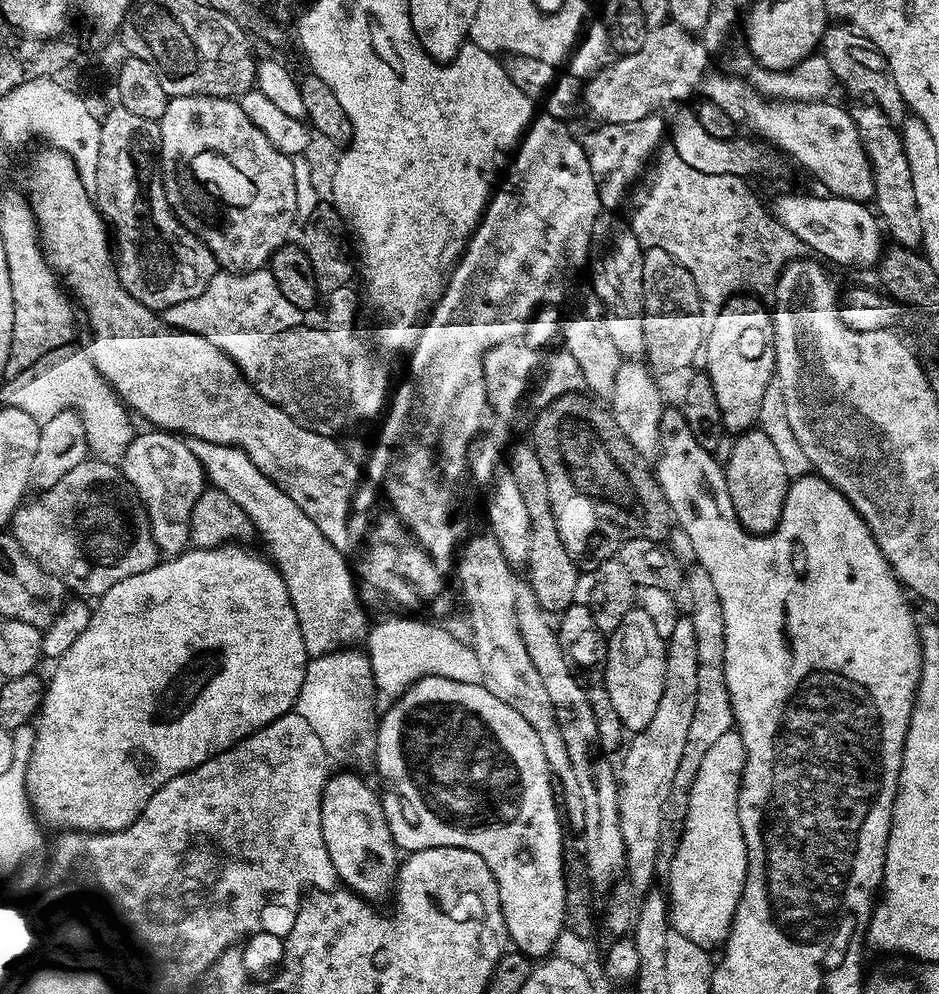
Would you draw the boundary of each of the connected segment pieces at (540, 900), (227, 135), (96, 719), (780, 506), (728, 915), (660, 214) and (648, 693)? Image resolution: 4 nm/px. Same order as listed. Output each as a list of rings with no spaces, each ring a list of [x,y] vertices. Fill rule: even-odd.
[[[422,677],[379,717],[374,759],[384,783],[382,803],[386,822],[397,849],[404,851],[405,848],[408,854],[427,848],[474,850],[494,874],[500,891],[502,918],[515,951],[533,958],[547,957],[560,932],[562,936],[565,931],[562,842],[566,832],[560,829],[562,812],[554,791],[552,771],[542,751],[542,742],[538,742],[538,734],[534,734],[530,722],[526,722],[514,706],[506,706],[502,698],[494,698],[483,684],[467,685],[450,678]]]
[[[172,96],[169,99],[166,110],[158,122],[158,149],[160,148],[160,176],[164,179],[163,195],[167,196],[168,203],[176,206],[180,203],[178,212],[179,219],[188,222],[193,216],[200,220],[199,235],[202,242],[214,254],[217,265],[221,269],[230,272],[253,272],[267,265],[268,259],[280,249],[286,242],[285,237],[280,237],[279,232],[283,230],[284,223],[295,213],[295,188],[293,167],[291,158],[284,153],[280,153],[274,146],[267,141],[266,135],[258,130],[258,126],[242,112],[239,103],[235,99],[226,96]]]
[[[226,543],[218,548],[193,547],[165,559],[165,564],[153,563],[138,574],[114,582],[114,586],[110,586],[110,590],[106,590],[106,594],[99,597],[97,604],[100,605],[97,608],[95,606],[82,636],[94,647],[101,648],[101,652],[96,648],[73,646],[66,655],[55,661],[56,673],[43,689],[40,711],[34,720],[36,737],[28,759],[26,790],[28,802],[41,825],[53,824],[56,828],[64,828],[60,830],[119,829],[133,814],[143,812],[149,798],[166,782],[183,772],[191,772],[213,756],[233,747],[234,741],[243,741],[253,730],[263,730],[279,716],[287,716],[293,711],[299,691],[302,690],[310,655],[304,645],[304,635],[298,626],[298,618],[294,614],[294,606],[286,590],[286,582],[280,577],[275,563],[263,555],[255,556],[247,550],[247,547],[239,543]],[[176,678],[180,678],[180,718],[178,714],[174,716],[174,704],[160,704],[166,694],[172,694],[170,686],[176,686]],[[188,696],[216,696],[216,700],[208,700],[208,704],[204,704],[204,700],[188,700]]]
[[[763,430],[742,432],[733,439],[732,453],[723,465],[724,477],[730,490],[730,502],[734,502],[734,514],[746,531],[762,536],[780,524],[790,491],[788,468],[782,454],[778,454],[778,446],[770,442]]]
[[[735,730],[712,736],[712,744],[699,757],[696,777],[688,788],[688,809],[684,812],[684,833],[680,845],[668,864],[668,919],[671,931],[690,938],[691,942],[707,950],[719,949],[728,939],[732,919],[740,907],[740,895],[746,882],[747,859],[742,858],[742,837],[740,834],[740,777],[744,774],[746,746],[742,746],[740,733]]]
[[[696,170],[696,176],[684,176],[684,184],[672,184],[672,188],[664,188],[664,192],[656,192],[656,188],[652,188],[652,192],[644,192],[644,184],[640,184],[640,192],[636,192],[636,196],[632,196],[632,200],[636,200],[636,222],[630,227],[638,238],[639,243],[644,240],[641,249],[647,250],[654,244],[664,244],[664,250],[666,250],[666,254],[670,254],[670,258],[674,258],[679,264],[686,266],[686,270],[692,268],[690,274],[696,272],[694,280],[700,280],[698,294],[704,292],[704,297],[700,300],[708,300],[708,304],[702,303],[702,314],[704,316],[707,312],[714,312],[716,315],[720,313],[716,309],[716,304],[723,308],[724,306],[720,303],[720,300],[723,300],[725,303],[729,300],[724,297],[724,292],[728,292],[731,297],[751,294],[757,298],[764,298],[767,292],[768,295],[775,293],[780,272],[787,266],[788,261],[799,260],[809,255],[806,242],[802,242],[797,236],[787,232],[781,224],[776,223],[775,219],[766,211],[766,208],[760,205],[759,198],[752,193],[752,188],[748,184],[751,183],[743,176],[735,176],[734,174],[702,174],[702,170]],[[648,216],[652,216],[652,224],[644,224],[644,220],[648,220]]]
[[[639,606],[626,614],[626,618],[622,618],[622,626],[618,626],[618,630],[607,637],[602,684],[623,727],[629,733],[635,734],[650,726],[650,718],[654,718],[654,710],[658,710],[666,674],[665,643],[666,640],[654,630],[654,623],[650,622],[649,615]]]

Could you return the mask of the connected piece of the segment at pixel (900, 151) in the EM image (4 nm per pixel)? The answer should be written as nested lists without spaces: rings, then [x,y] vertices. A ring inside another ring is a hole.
[[[868,102],[859,104],[861,105],[851,109],[850,118],[859,132],[864,152],[872,167],[872,177],[875,180],[873,201],[881,225],[895,245],[919,249],[922,246],[922,218],[919,217],[918,204],[915,201],[914,184],[904,143],[901,142],[897,127],[889,122],[880,108]]]

